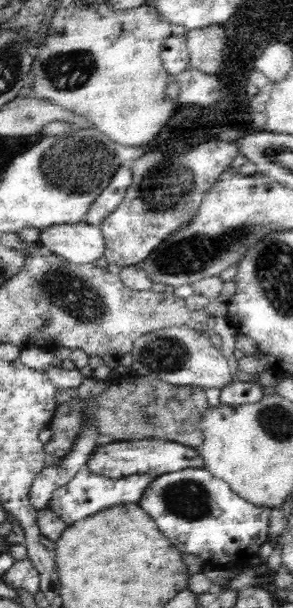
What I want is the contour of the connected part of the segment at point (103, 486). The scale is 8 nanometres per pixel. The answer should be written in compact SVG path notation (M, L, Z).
M83 464L76 471L75 477L69 483L57 487L51 498L51 511L55 511L67 526L94 518L105 510L113 510L114 507L137 502L143 495L144 488L153 480L149 474L135 474L123 479L111 479L99 472L93 472Z

